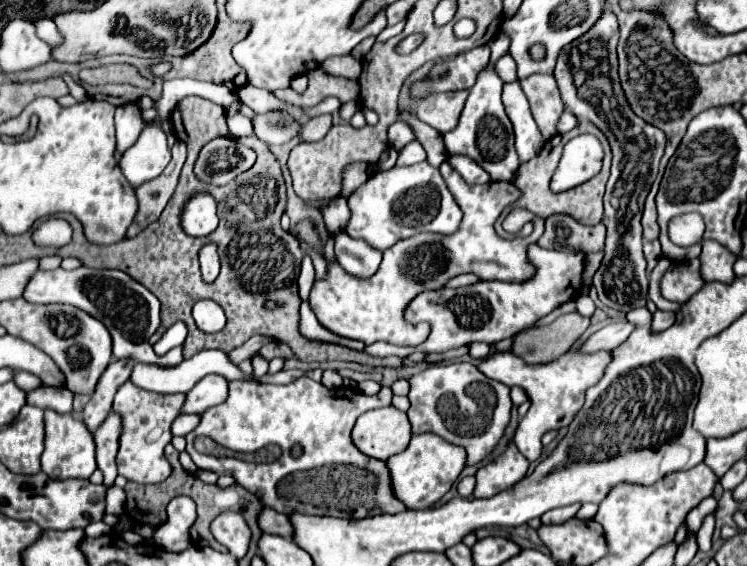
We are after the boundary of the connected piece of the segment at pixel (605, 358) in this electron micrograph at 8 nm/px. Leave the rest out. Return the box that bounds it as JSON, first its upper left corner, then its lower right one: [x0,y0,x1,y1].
[477,350,611,462]

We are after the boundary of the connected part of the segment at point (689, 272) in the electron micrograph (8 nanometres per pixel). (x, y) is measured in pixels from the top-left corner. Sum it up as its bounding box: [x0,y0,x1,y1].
[659,260,703,304]

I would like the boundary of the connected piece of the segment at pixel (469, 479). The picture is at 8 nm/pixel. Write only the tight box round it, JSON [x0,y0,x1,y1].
[457,476,475,498]

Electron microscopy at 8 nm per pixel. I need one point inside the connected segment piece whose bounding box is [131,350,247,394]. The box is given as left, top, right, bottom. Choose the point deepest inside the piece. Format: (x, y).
(166, 379)

